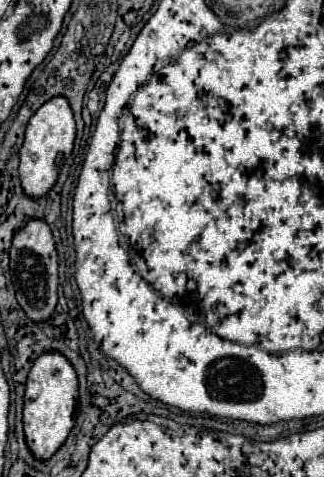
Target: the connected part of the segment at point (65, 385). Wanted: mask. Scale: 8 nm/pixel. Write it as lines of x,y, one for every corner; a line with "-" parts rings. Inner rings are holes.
41,354
29,372
25,388
25,406
23,406
23,430
25,442
31,454
37,460
49,460
59,446
67,440
75,424
75,406
77,406
77,374
73,366
63,358
63,354

